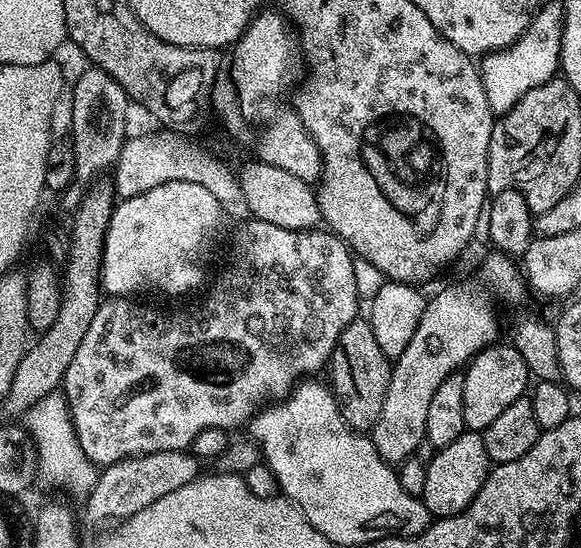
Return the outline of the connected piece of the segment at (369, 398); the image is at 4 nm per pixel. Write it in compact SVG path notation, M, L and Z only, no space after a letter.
M357 318L342 330L336 340L336 348L332 351L330 361L330 387L340 406L342 418L348 427L367 433L378 422L378 414L382 414L382 402L386 402L386 390L390 386L393 361L378 346L374 339L374 330L367 319Z

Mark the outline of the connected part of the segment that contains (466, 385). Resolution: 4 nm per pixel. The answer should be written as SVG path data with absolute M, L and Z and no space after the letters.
M497 342L483 348L463 369L462 418L467 431L483 433L512 403L525 399L530 388L530 370L511 343Z

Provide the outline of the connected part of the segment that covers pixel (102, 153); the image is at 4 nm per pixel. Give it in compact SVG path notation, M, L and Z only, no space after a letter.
M88 66L88 69L77 78L76 85L73 88L71 85L70 96L71 92L72 137L70 137L70 143L76 159L74 171L76 171L77 182L84 184L83 186L88 186L93 182L99 181L103 177L100 175L107 168L115 169L120 163L124 141L129 139L130 136L130 131L128 132L128 108L130 109L130 101L126 90L122 90L122 86L118 86L118 82L114 82L114 78L110 78L110 74L106 74L101 68L95 66Z

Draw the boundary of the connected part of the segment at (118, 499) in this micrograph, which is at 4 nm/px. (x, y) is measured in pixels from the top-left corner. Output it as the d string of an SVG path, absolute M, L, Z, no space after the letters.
M191 451L155 452L145 456L127 456L114 464L107 465L97 475L87 497L88 516L96 524L107 520L123 522L130 519L138 510L146 510L150 502L158 502L166 494L171 494L201 475L201 461Z

